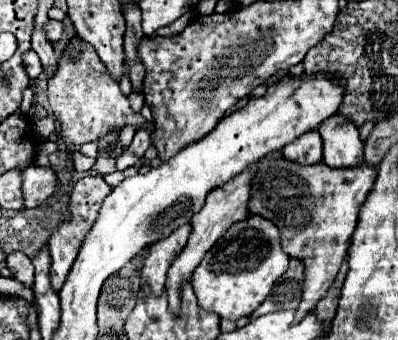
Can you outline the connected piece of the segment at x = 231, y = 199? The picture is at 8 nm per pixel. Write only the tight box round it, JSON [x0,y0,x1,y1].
[167,165,255,315]

